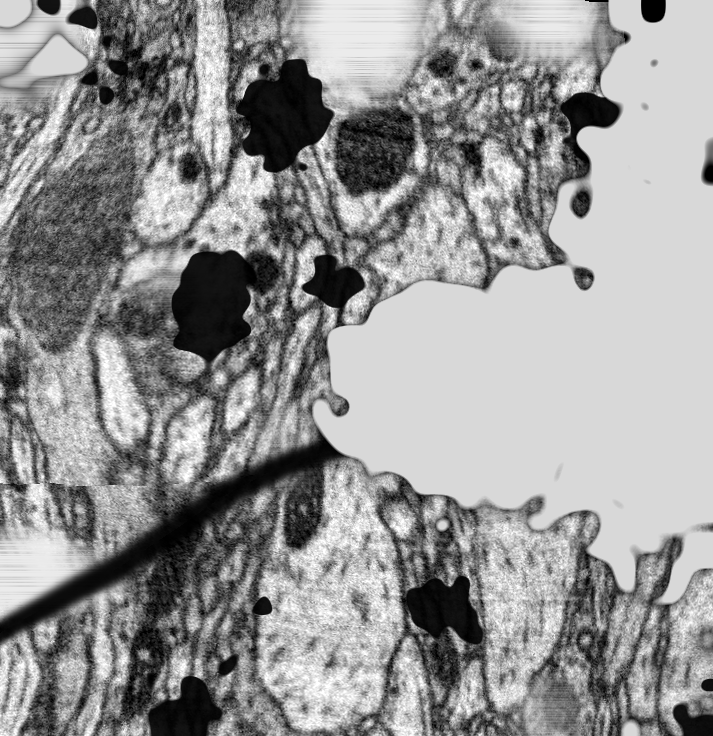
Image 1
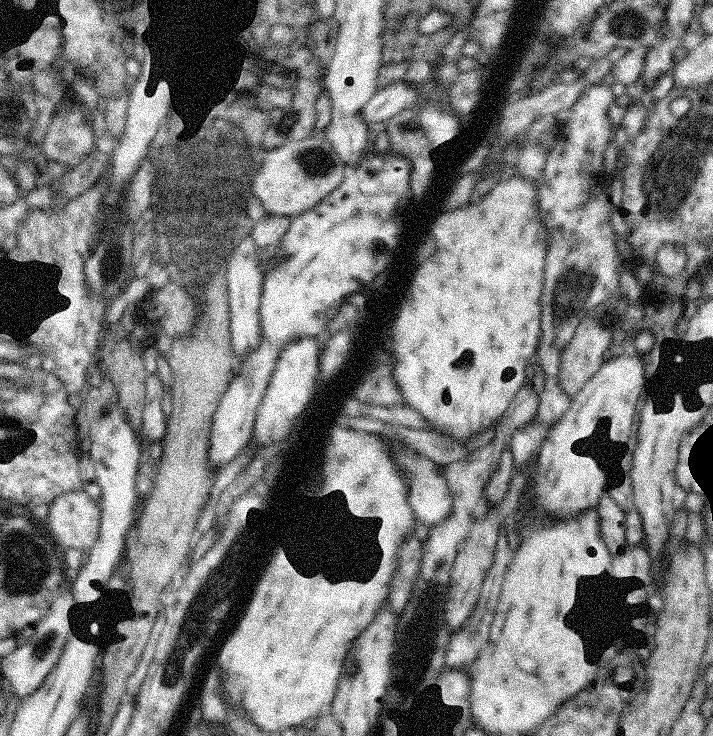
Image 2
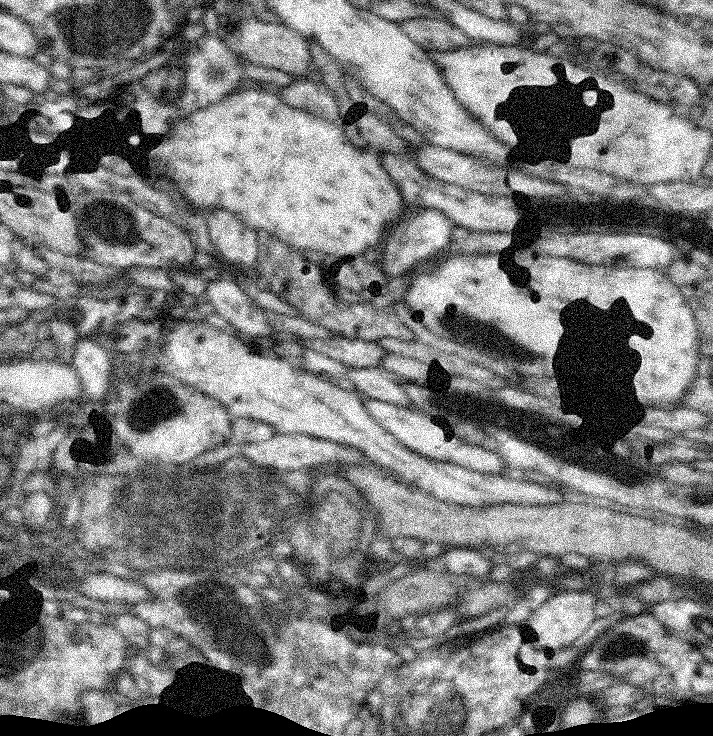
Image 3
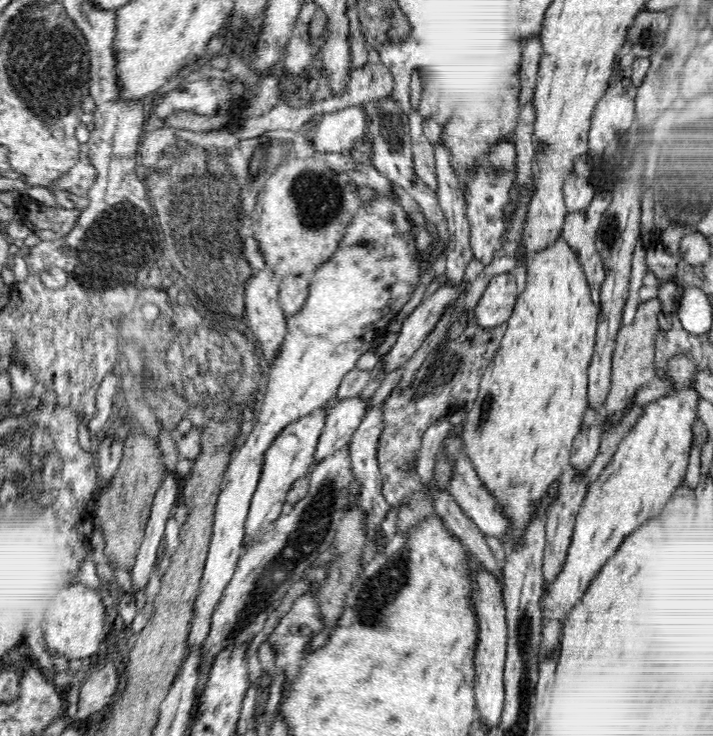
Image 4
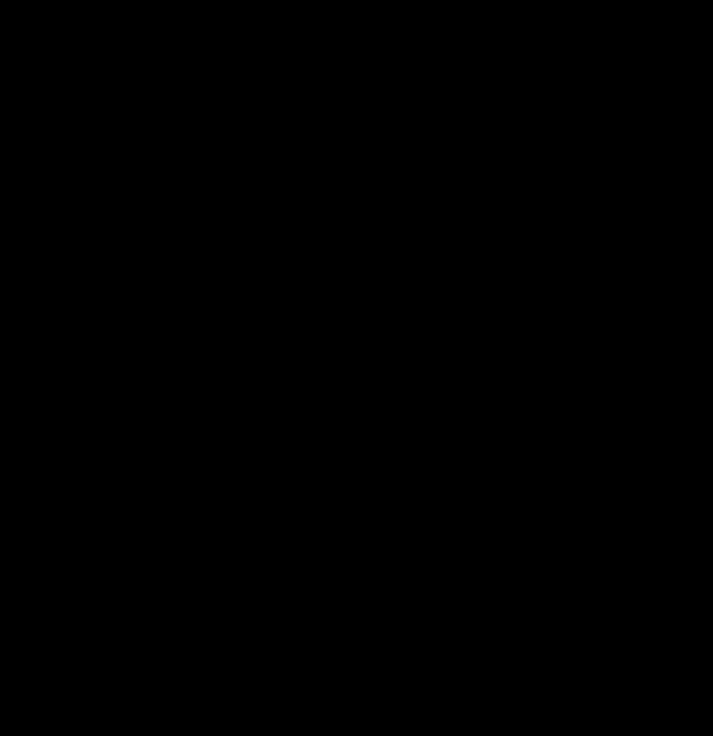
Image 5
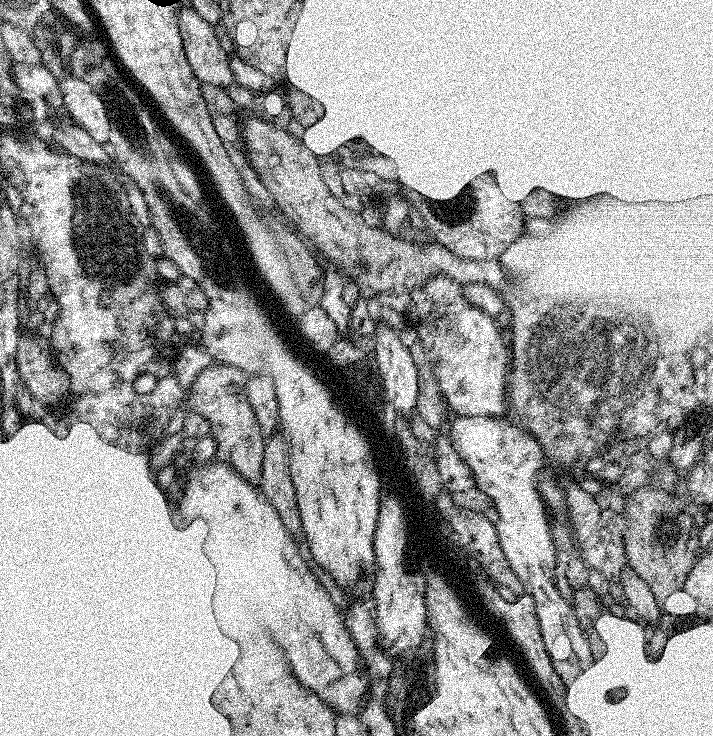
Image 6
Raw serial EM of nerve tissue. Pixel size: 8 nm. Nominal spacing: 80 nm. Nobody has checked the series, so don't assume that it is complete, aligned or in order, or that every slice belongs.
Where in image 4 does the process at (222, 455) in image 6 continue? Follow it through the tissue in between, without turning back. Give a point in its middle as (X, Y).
(634, 362)

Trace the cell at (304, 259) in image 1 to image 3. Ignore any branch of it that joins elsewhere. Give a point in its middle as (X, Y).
(226, 296)

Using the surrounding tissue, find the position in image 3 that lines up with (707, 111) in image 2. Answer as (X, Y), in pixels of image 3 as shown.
(47, 19)

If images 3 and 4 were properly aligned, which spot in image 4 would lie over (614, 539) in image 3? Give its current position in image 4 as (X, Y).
(157, 649)

